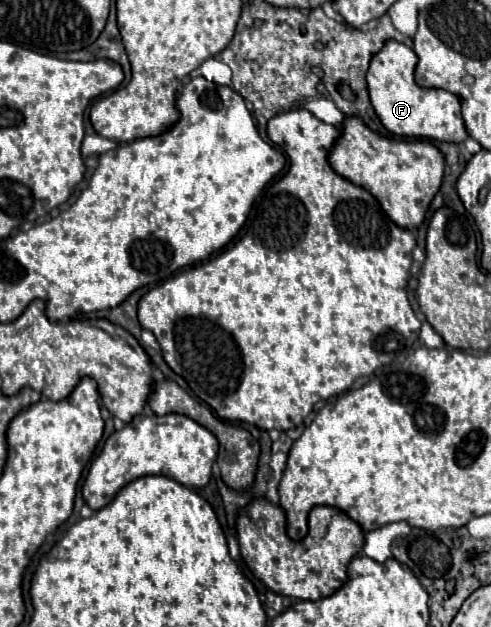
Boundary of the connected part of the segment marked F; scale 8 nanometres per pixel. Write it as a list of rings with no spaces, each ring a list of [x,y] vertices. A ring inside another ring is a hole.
[[[389,40],[381,52],[377,52],[371,60],[367,72],[367,86],[371,104],[381,120],[381,124],[395,136],[407,138],[431,138],[441,142],[465,142],[467,130],[461,118],[461,104],[459,98],[447,90],[437,88],[421,88],[413,80],[413,72],[417,66],[417,54],[413,48]]]

